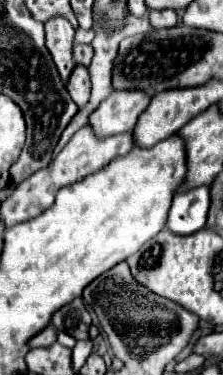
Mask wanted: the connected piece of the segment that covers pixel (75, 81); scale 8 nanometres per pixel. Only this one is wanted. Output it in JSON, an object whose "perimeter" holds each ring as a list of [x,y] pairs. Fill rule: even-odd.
{"perimeter":[[[81,65],[75,67],[75,71],[71,73],[71,79],[67,83],[67,91],[71,95],[71,99],[79,105],[85,107],[89,101],[89,93],[91,93],[91,81],[89,81],[89,71]]]}

